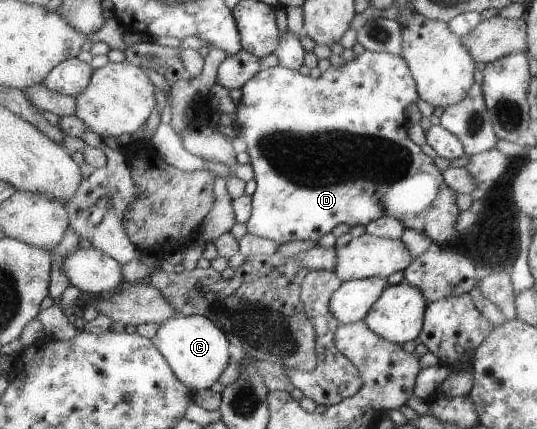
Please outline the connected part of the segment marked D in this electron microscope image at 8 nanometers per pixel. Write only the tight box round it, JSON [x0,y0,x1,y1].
[236,50,461,246]

